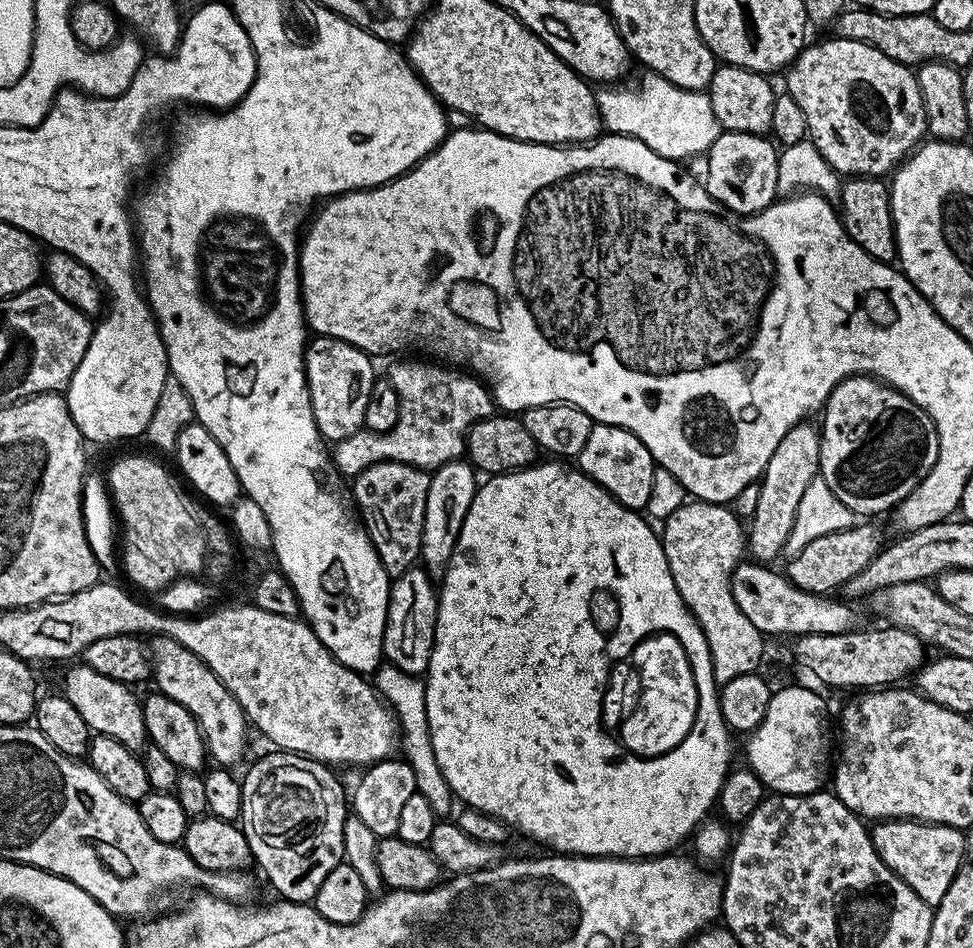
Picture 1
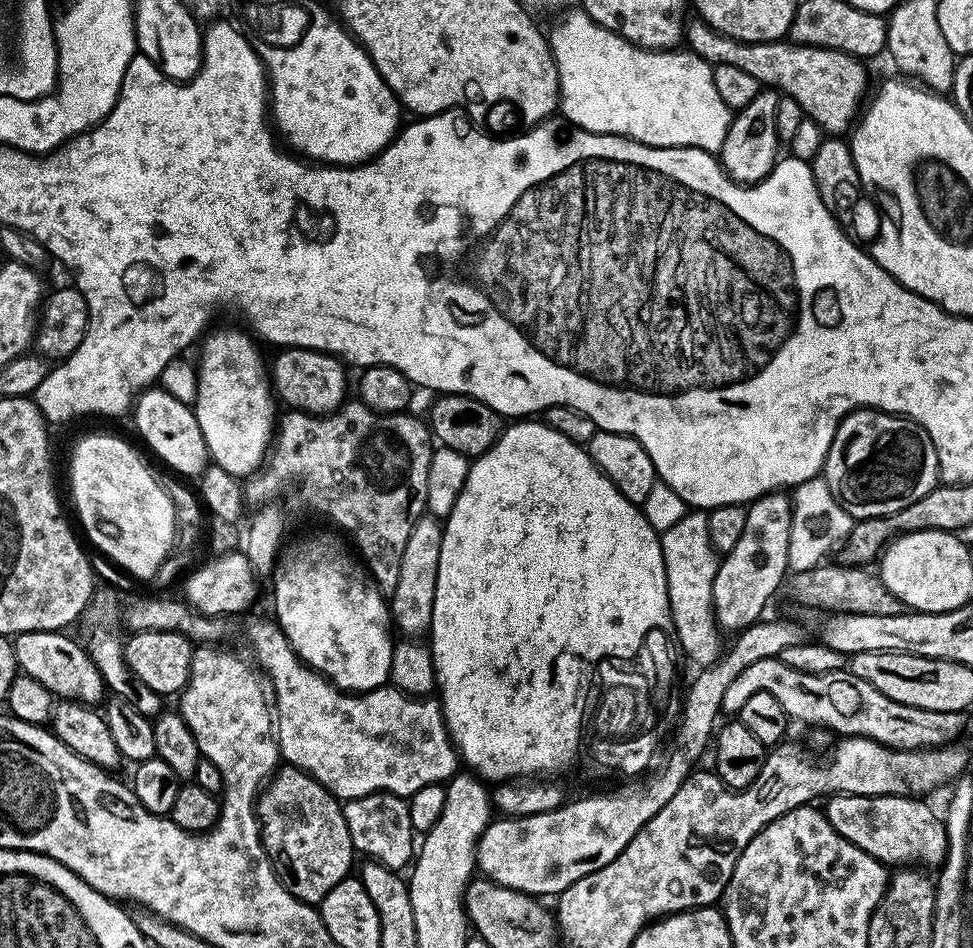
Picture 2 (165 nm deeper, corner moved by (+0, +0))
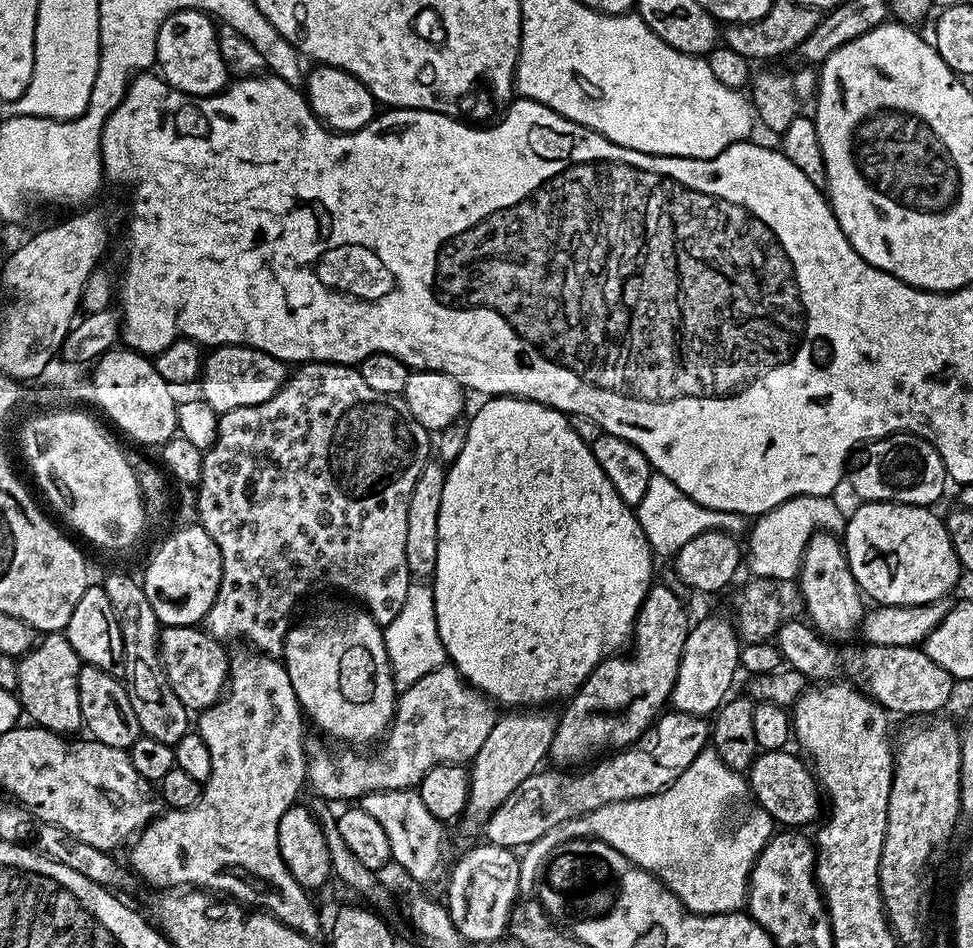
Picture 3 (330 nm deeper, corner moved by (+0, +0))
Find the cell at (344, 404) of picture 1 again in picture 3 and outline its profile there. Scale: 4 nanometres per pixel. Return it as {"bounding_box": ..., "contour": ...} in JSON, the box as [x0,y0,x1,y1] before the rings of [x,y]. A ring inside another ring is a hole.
{"bounding_box":[198,344,290,412],"contour":[[[225,344],[216,346],[207,353],[202,364],[202,375],[198,385],[202,398],[215,412],[229,412],[242,406],[258,406],[258,402],[266,402],[274,398],[274,394],[283,386],[290,375],[290,368],[285,361],[274,358],[257,348],[249,348],[246,344]]]}

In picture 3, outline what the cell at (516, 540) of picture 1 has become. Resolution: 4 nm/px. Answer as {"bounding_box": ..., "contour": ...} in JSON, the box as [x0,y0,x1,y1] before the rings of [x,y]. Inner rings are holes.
{"bounding_box":[430,396,654,710],"contour":[[[497,396],[485,399],[483,403],[484,405],[473,414],[472,420],[467,421],[468,433],[466,434],[466,446],[462,446],[462,454],[458,454],[456,461],[447,465],[446,468],[446,486],[442,486],[442,506],[438,510],[438,562],[436,563],[436,575],[431,581],[430,587],[436,603],[438,634],[442,638],[445,657],[450,661],[452,667],[460,671],[463,680],[468,681],[473,688],[484,693],[489,700],[497,705],[503,706],[505,704],[505,709],[508,710],[528,710],[533,706],[548,706],[551,700],[567,701],[582,686],[582,682],[586,682],[588,675],[599,666],[601,660],[607,660],[609,656],[619,653],[623,649],[620,648],[623,644],[625,647],[626,638],[631,637],[632,628],[636,625],[638,610],[649,588],[654,583],[654,577],[652,577],[654,553],[652,547],[646,542],[646,534],[642,534],[642,526],[638,522],[633,505],[622,502],[622,498],[618,498],[618,490],[614,490],[614,486],[610,486],[610,478],[606,478],[606,474],[602,474],[602,466],[598,466],[590,445],[582,442],[582,438],[578,438],[578,434],[574,434],[565,413],[560,412],[557,408],[547,408],[546,405],[533,400],[519,400],[517,396]]]}

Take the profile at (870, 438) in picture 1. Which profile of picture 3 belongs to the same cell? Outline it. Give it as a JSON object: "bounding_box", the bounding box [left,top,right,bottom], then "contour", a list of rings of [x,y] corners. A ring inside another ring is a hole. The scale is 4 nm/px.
{"bounding_box":[846,430,946,506],"contour":[[[901,430],[892,436],[884,436],[880,440],[870,440],[867,444],[857,448],[846,465],[846,484],[856,491],[855,499],[860,502],[882,500],[894,504],[932,506],[944,492],[946,473],[942,458],[931,440],[924,440],[912,432]]]}

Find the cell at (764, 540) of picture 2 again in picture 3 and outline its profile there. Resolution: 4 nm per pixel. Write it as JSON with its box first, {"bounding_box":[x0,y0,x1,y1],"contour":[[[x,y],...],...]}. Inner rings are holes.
{"bounding_box":[671,616,742,717],"contour":[[[708,616],[697,624],[695,621],[689,627],[686,646],[682,650],[682,662],[678,666],[678,676],[674,682],[671,707],[678,712],[711,717],[716,709],[729,699],[733,691],[731,688],[736,680],[736,672],[741,671],[741,647],[742,641],[737,636],[731,619],[723,620],[720,616]]]}

